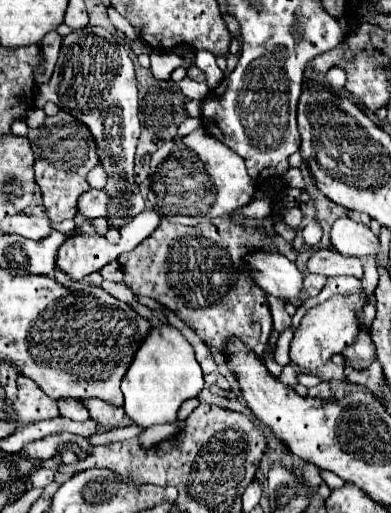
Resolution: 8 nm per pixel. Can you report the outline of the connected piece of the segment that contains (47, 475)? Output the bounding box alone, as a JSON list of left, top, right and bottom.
[31,468,53,488]

